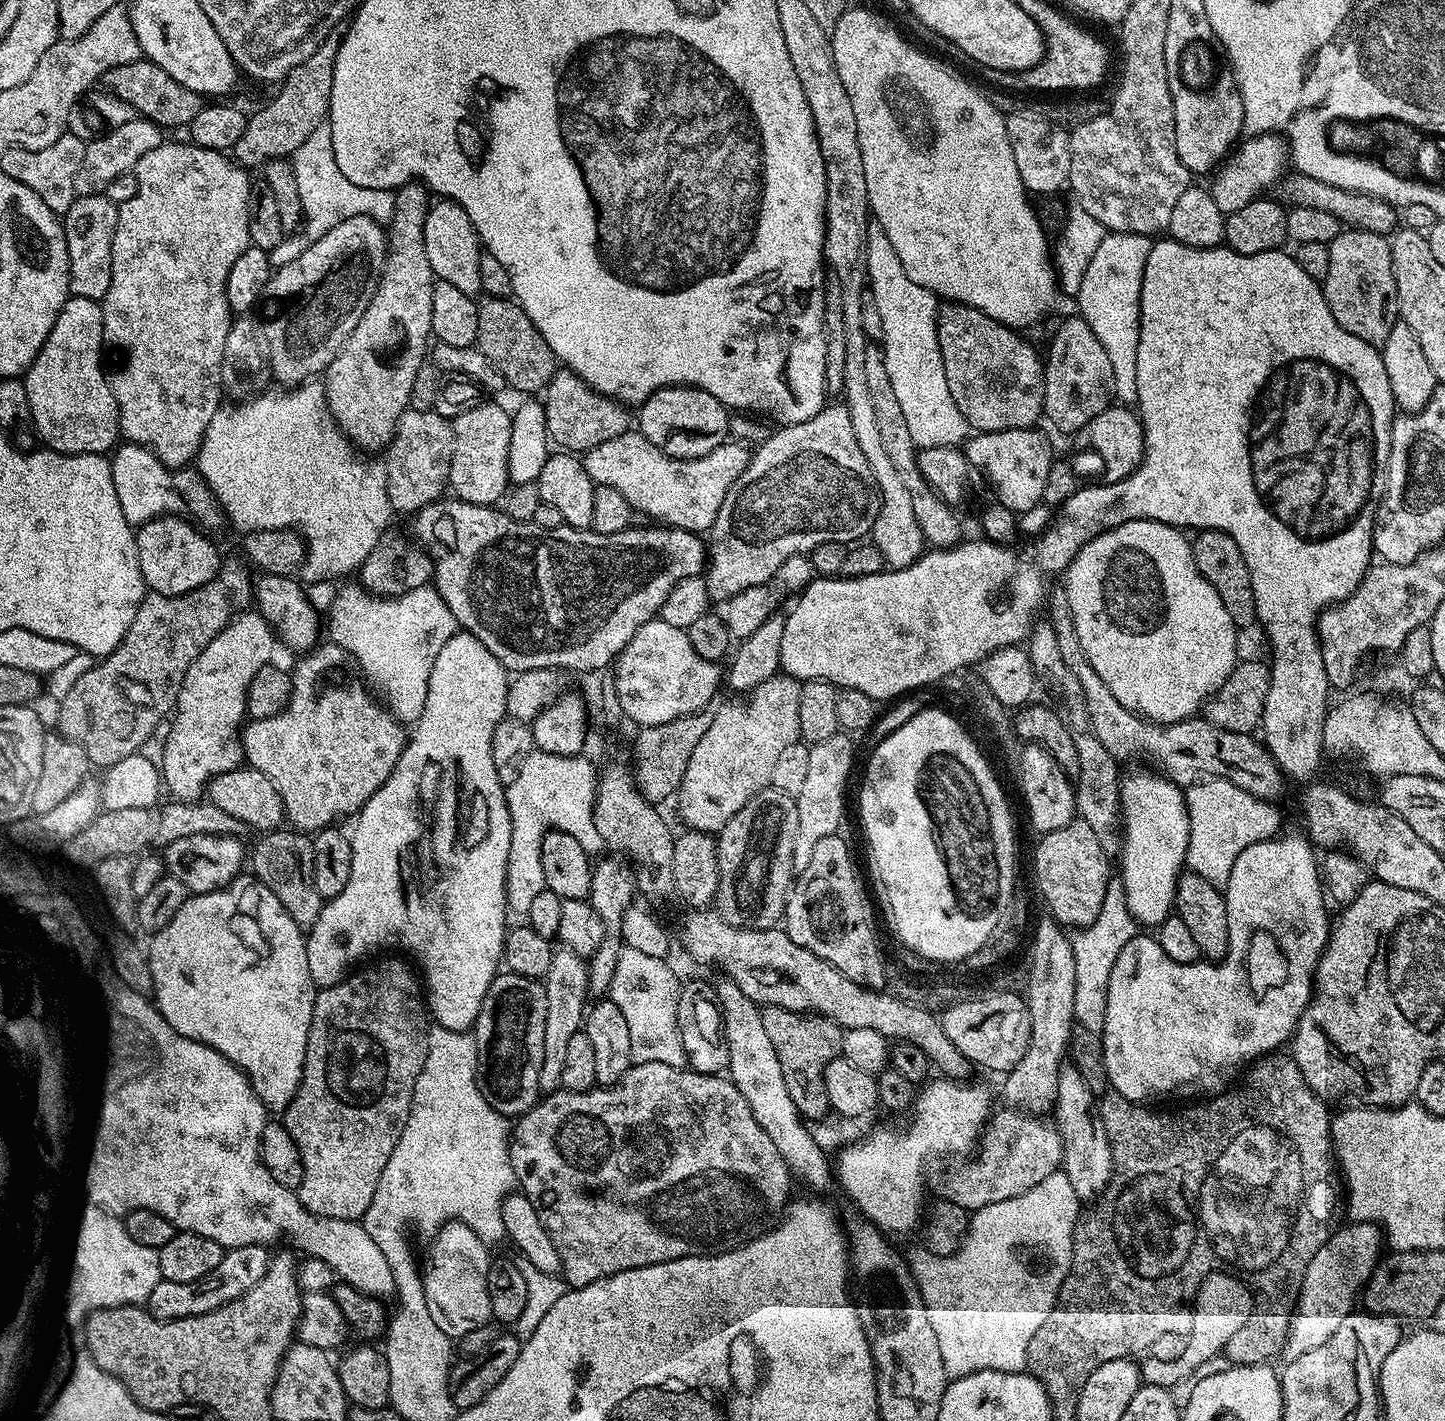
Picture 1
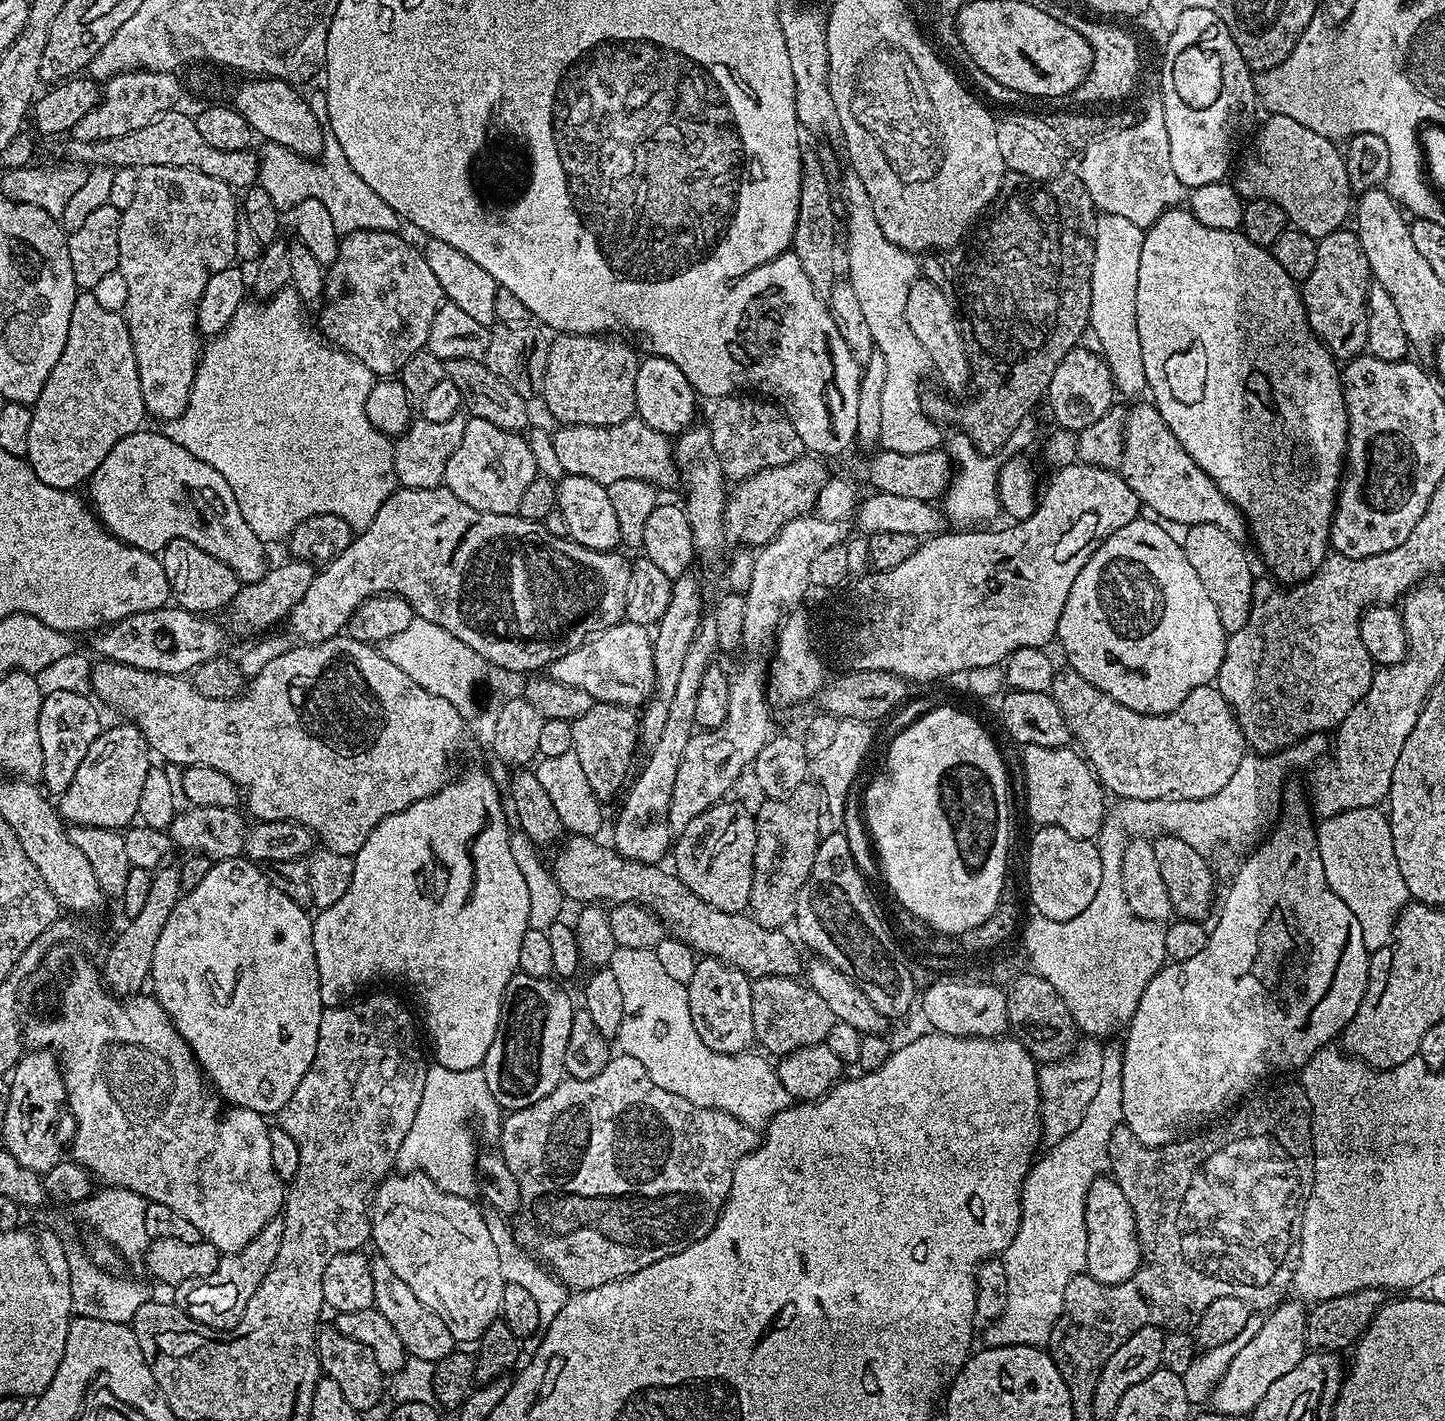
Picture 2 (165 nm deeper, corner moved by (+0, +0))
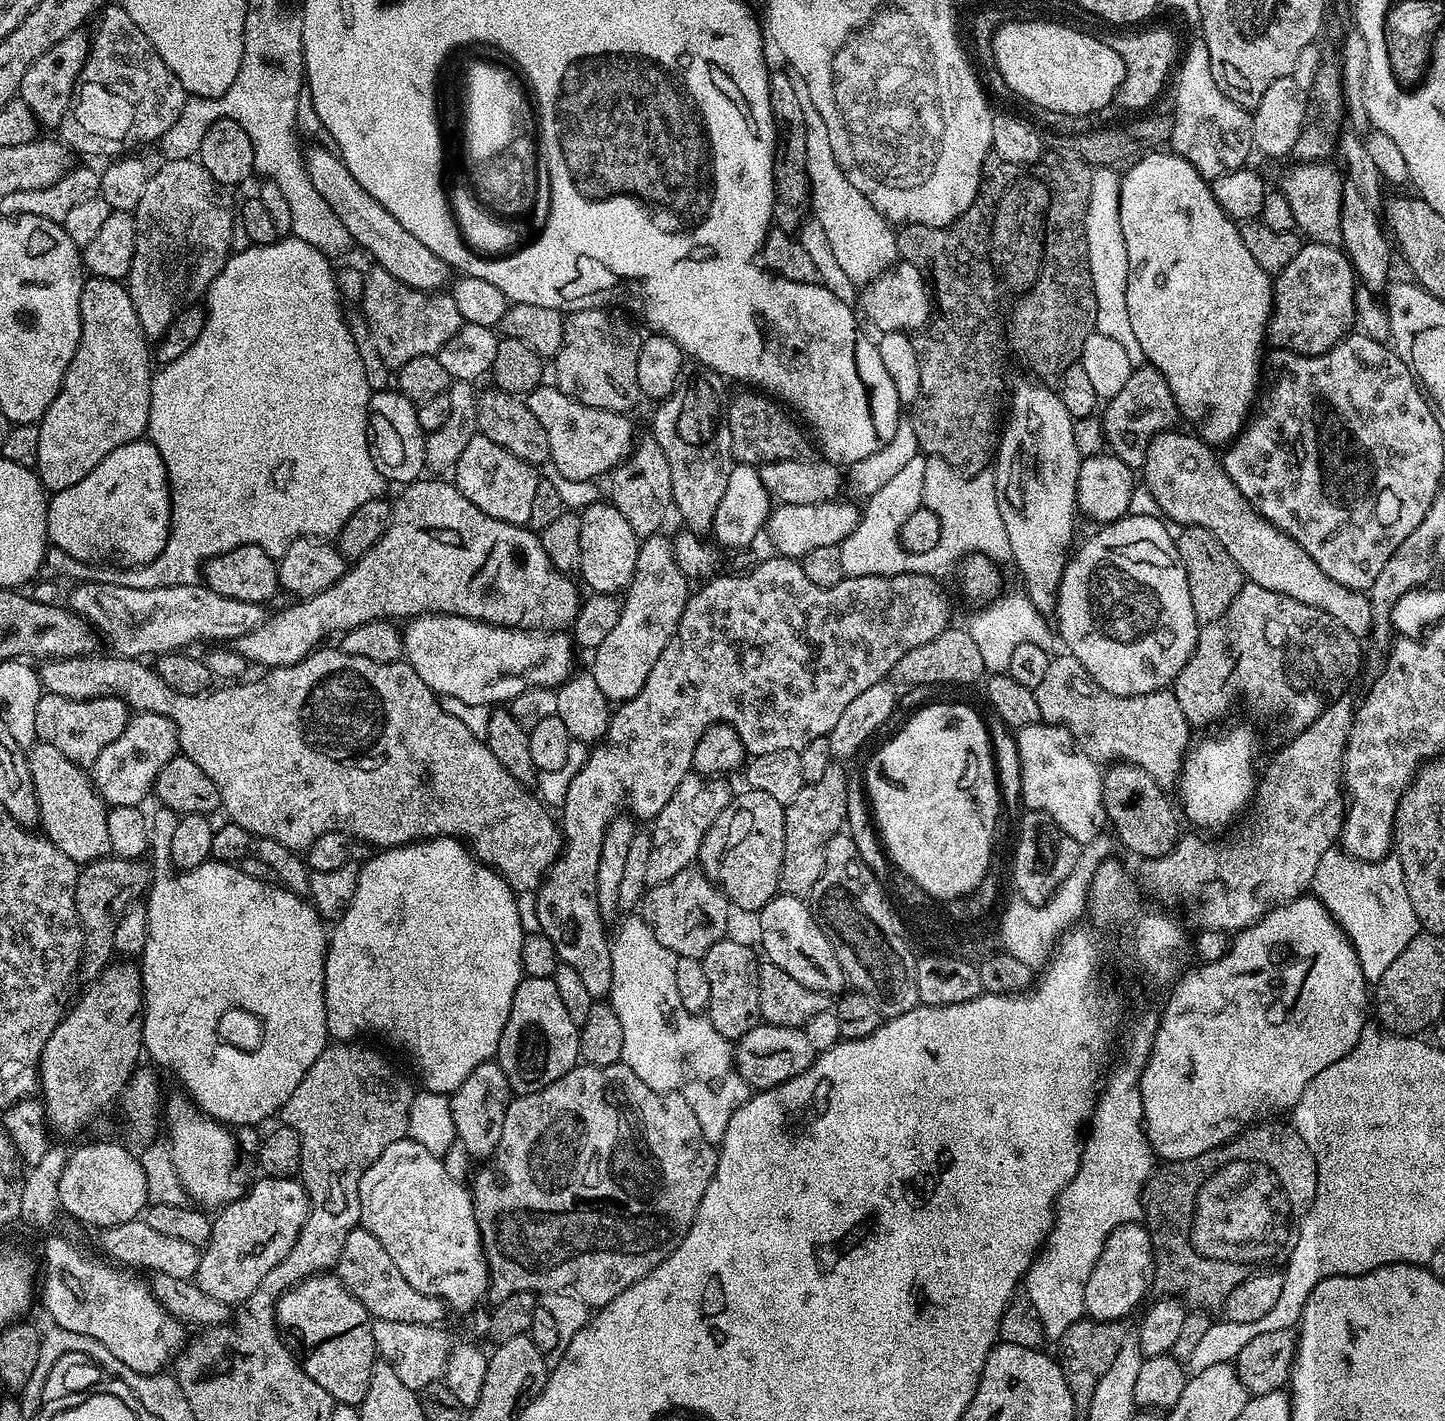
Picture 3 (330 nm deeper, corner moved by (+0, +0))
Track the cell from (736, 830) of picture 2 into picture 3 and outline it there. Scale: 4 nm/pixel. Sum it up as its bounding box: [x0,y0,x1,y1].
[698,788,785,913]

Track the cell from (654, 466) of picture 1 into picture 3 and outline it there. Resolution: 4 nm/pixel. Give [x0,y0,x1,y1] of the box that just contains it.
[526,382,638,481]

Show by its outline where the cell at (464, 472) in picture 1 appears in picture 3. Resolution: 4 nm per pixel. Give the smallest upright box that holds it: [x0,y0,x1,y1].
[454,434,540,525]

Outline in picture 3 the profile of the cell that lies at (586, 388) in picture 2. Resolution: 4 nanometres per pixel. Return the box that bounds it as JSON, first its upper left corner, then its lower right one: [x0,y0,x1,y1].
[555,308,641,413]

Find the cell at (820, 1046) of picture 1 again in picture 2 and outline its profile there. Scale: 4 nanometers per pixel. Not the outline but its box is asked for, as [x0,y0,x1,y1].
[750,976,836,1057]

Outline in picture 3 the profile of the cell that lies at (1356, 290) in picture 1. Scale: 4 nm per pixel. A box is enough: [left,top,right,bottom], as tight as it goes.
[1266,242,1358,356]

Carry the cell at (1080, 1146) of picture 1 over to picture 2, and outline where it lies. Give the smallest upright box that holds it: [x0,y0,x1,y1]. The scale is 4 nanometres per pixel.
[1084,1174,1142,1284]

